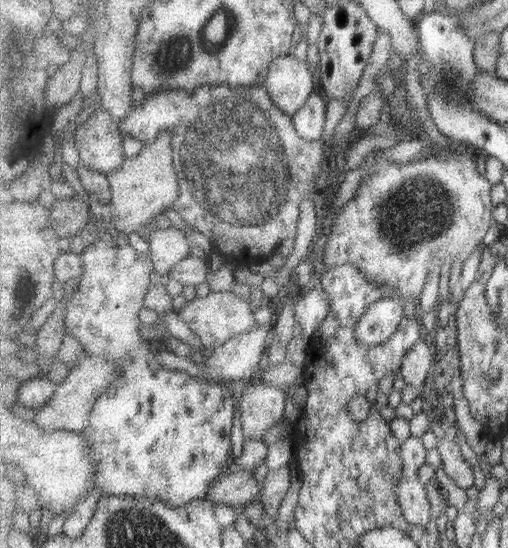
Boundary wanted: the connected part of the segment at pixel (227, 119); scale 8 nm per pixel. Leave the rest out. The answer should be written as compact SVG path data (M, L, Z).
M203 85L196 88L192 93L180 90L171 90L163 92L153 92L146 94L144 102L140 106L134 106L132 114L127 119L119 121L121 133L125 136L134 137L139 141L151 143L158 139L165 131L172 131L173 154L176 155L176 168L179 170L180 186L179 199L172 207L178 212L181 218L186 222L186 230L197 230L205 235L211 242L213 250L226 259L227 262L237 261L243 266L249 266L252 263L261 263L269 259L268 250L278 250L281 240L284 238L294 239L297 236L297 221L299 220L299 208L303 200L309 198L313 190L318 190L324 181L324 175L321 170L325 166L332 167L333 160L330 157L330 142L322 139L313 141L301 137L297 132L293 115L287 115L283 110L273 103L271 96L264 85L261 86L239 86L231 85Z

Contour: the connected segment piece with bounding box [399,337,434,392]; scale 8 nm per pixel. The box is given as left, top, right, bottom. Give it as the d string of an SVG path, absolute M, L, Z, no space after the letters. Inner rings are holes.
M422 338L403 359L400 372L407 381L407 385L416 388L419 392L423 387L425 378L429 376L429 368L431 368L431 360L433 355L430 355L427 340Z

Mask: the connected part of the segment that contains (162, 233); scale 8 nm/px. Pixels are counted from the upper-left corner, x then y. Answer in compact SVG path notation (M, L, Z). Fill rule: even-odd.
M181 227L156 228L146 239L149 244L149 259L160 275L168 276L179 262L191 257L191 242Z

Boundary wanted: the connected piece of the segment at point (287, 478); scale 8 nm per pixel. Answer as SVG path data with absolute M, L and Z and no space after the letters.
M286 463L277 470L269 470L264 479L261 501L264 505L265 515L277 519L277 510L285 500L285 494L291 486L291 470Z

